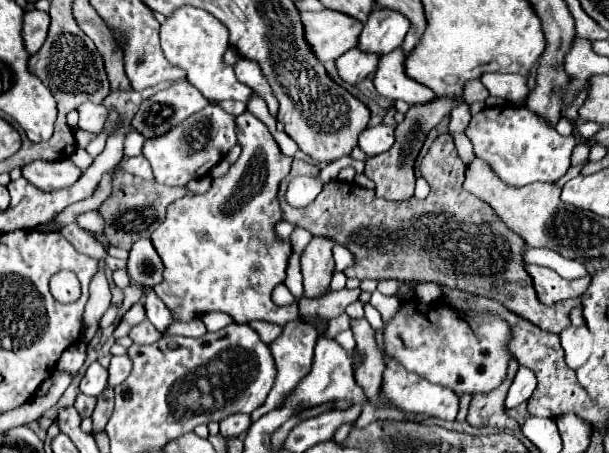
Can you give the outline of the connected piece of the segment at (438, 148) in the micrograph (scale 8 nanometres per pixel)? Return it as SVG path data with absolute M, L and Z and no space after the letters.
M441 134L433 146L429 148L427 156L421 162L421 174L423 178L431 184L431 194L425 200L405 200L401 206L387 206L387 200L377 198L371 194L371 190L357 186L355 182L329 182L325 184L323 192L305 208L293 208L285 200L287 184L291 178L299 174L313 174L313 170L319 170L315 164L307 164L303 160L293 160L289 176L281 182L279 188L279 200L281 206L285 208L285 220L293 222L305 230L309 230L313 236L325 236L341 246L345 246L353 256L355 256L355 266L345 270L347 278L375 278L375 280L417 280L417 282L437 282L445 284L449 288L461 288L467 292L473 292L477 296L485 296L491 300L497 300L505 308L509 308L513 314L529 320L531 324L539 326L541 330L555 332L559 334L563 328L567 328L569 322L569 310L573 306L579 306L579 298L575 300L565 300L555 306L545 306L537 300L533 292L533 284L523 268L523 258L521 252L525 250L525 242L509 230L493 212L489 204L479 200L477 196L469 194L463 190L463 178L465 178L465 164L459 160L457 148L453 144L451 134Z

